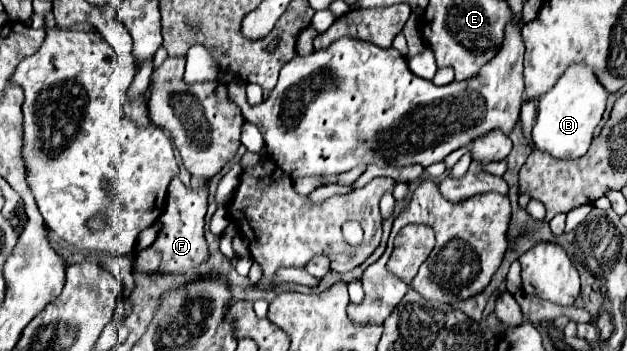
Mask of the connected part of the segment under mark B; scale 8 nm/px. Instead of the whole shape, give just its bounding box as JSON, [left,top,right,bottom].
[531,64,609,158]

